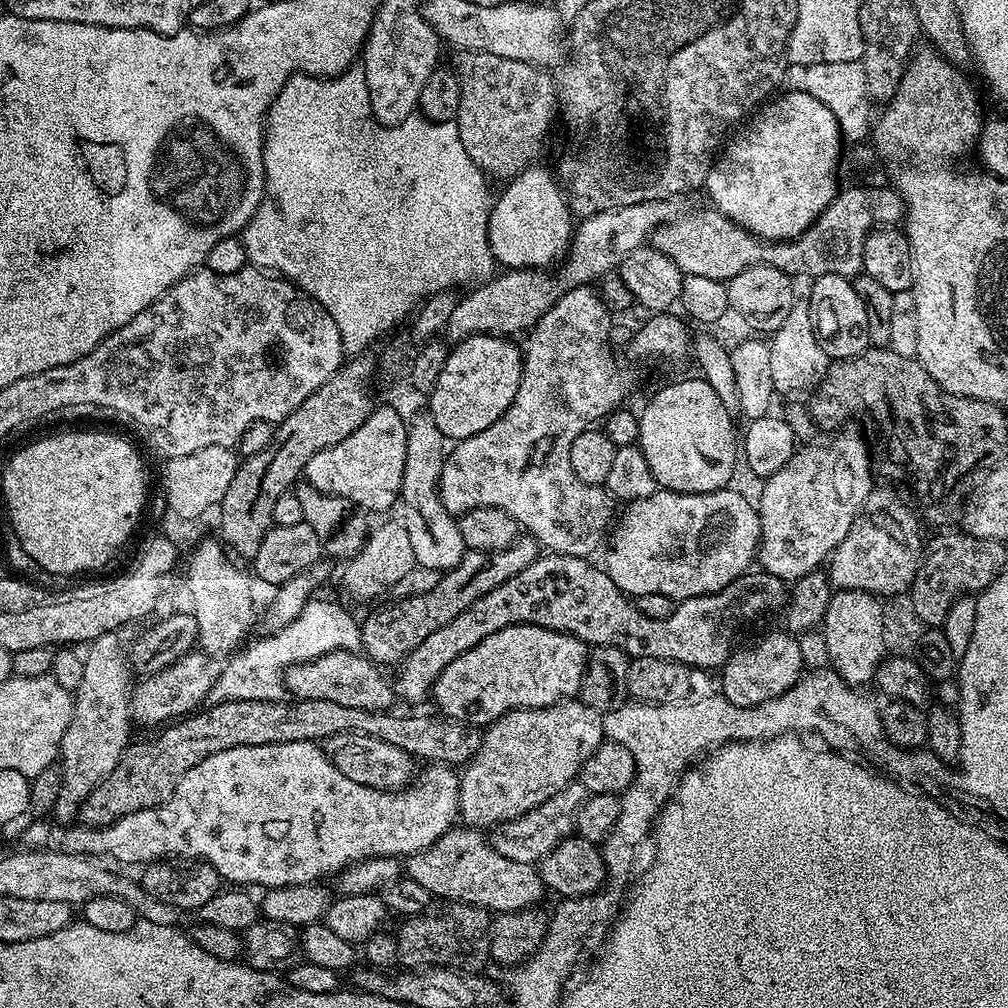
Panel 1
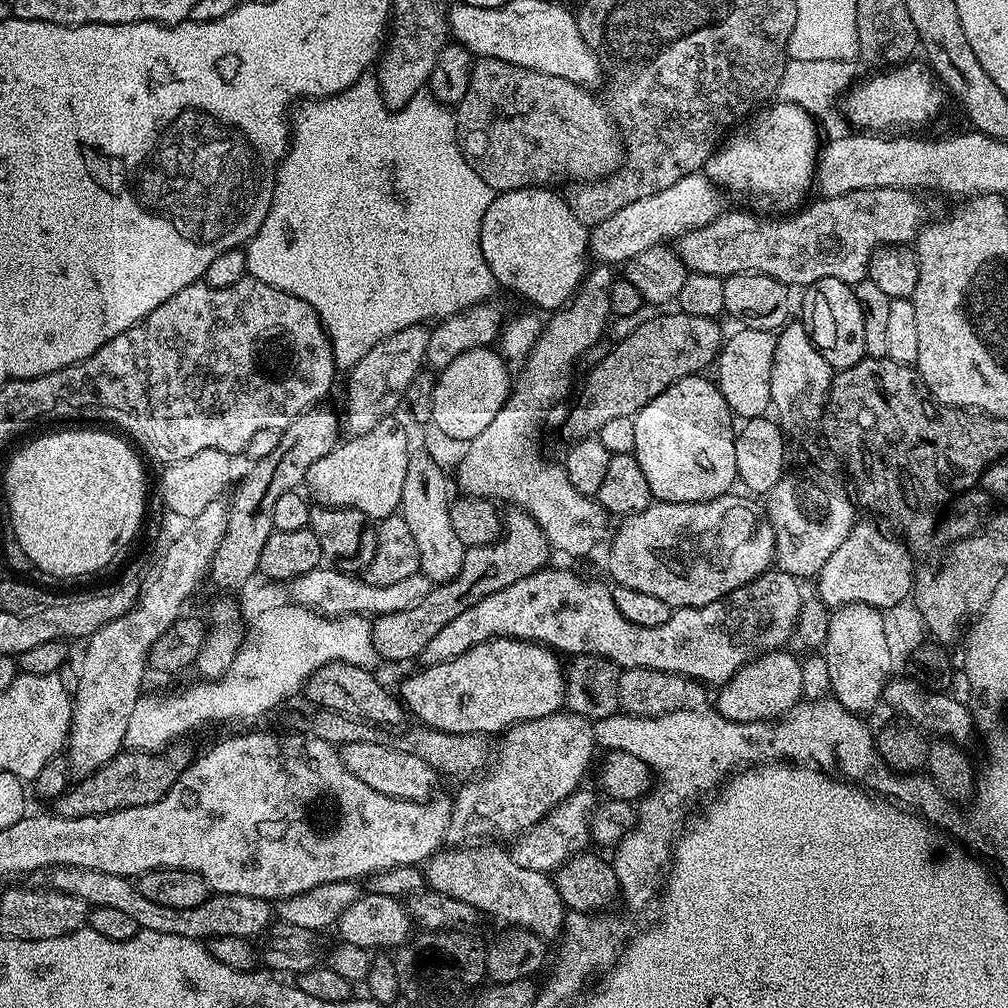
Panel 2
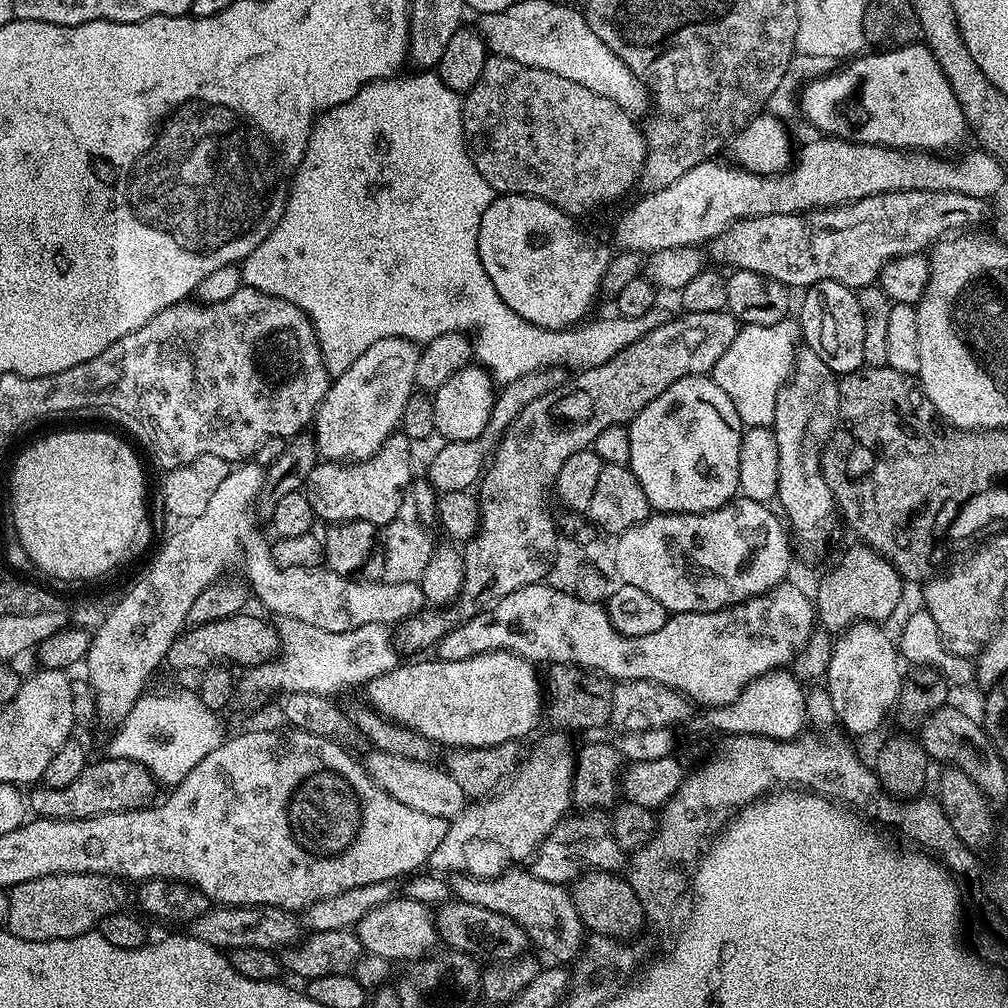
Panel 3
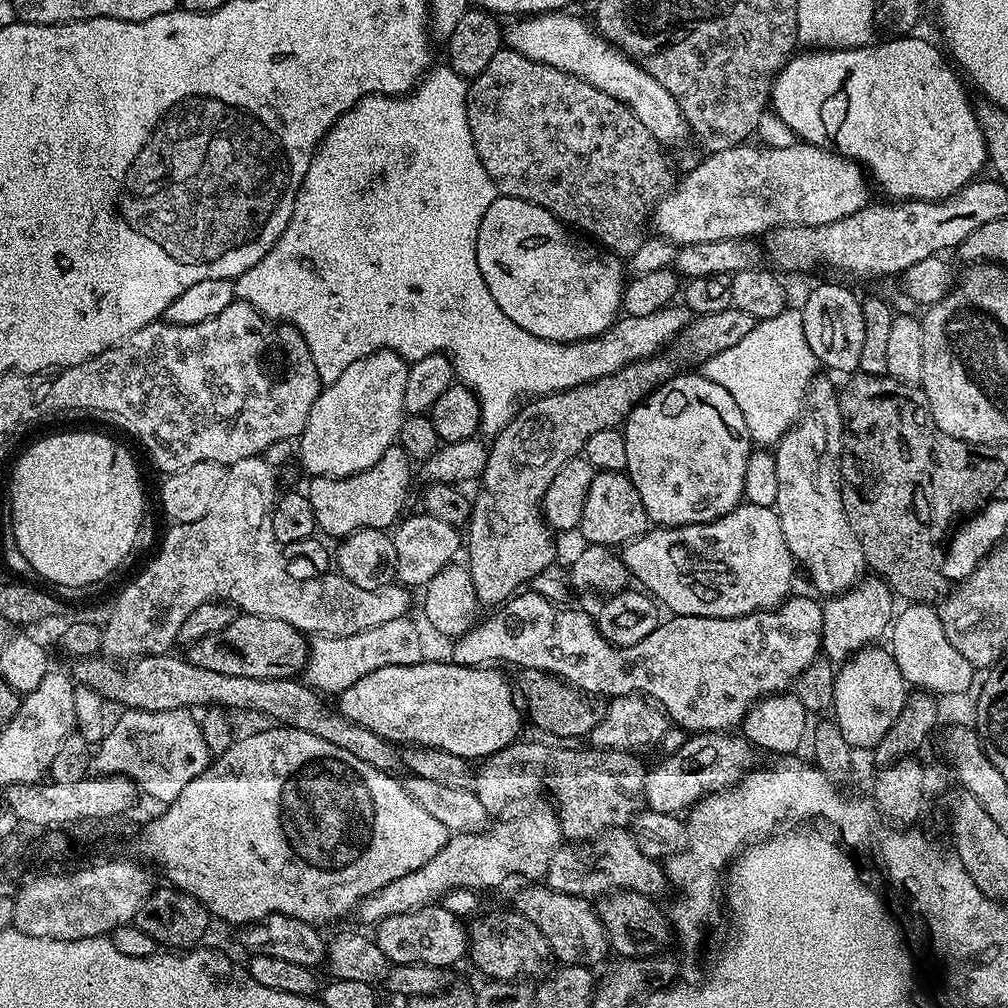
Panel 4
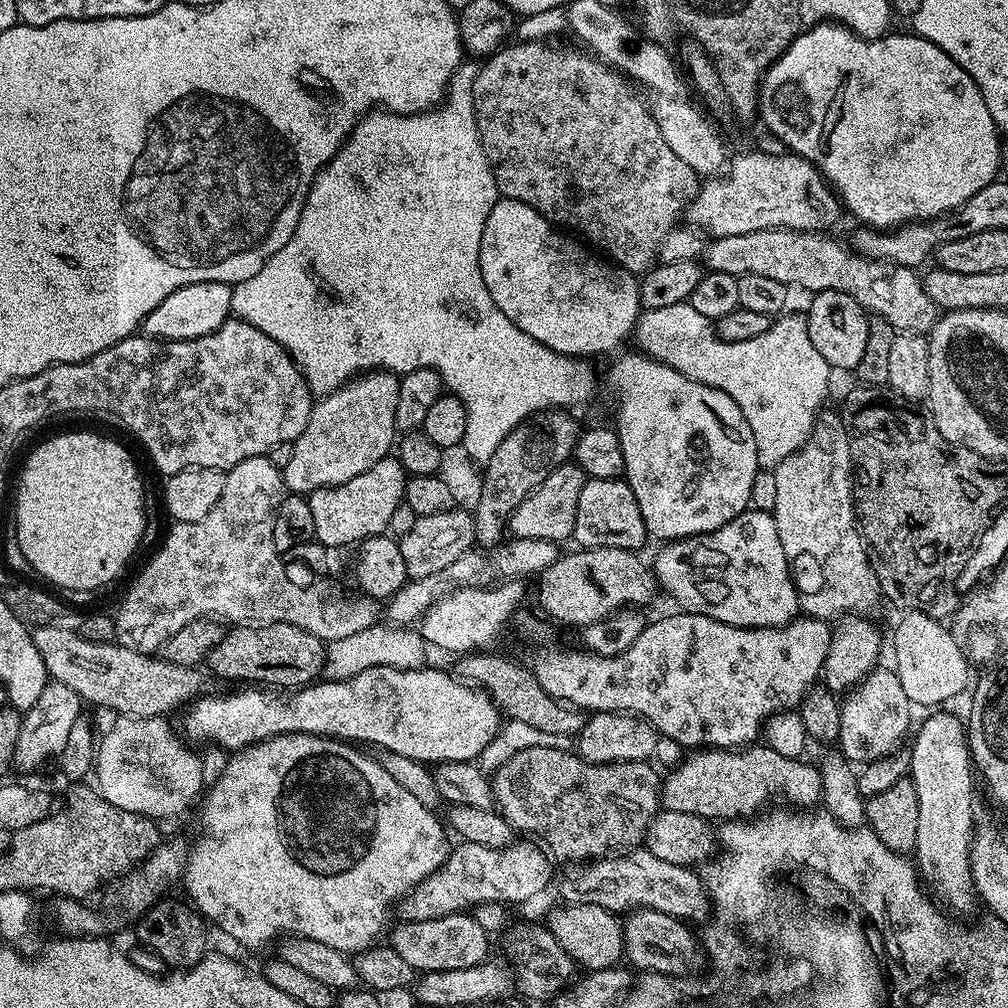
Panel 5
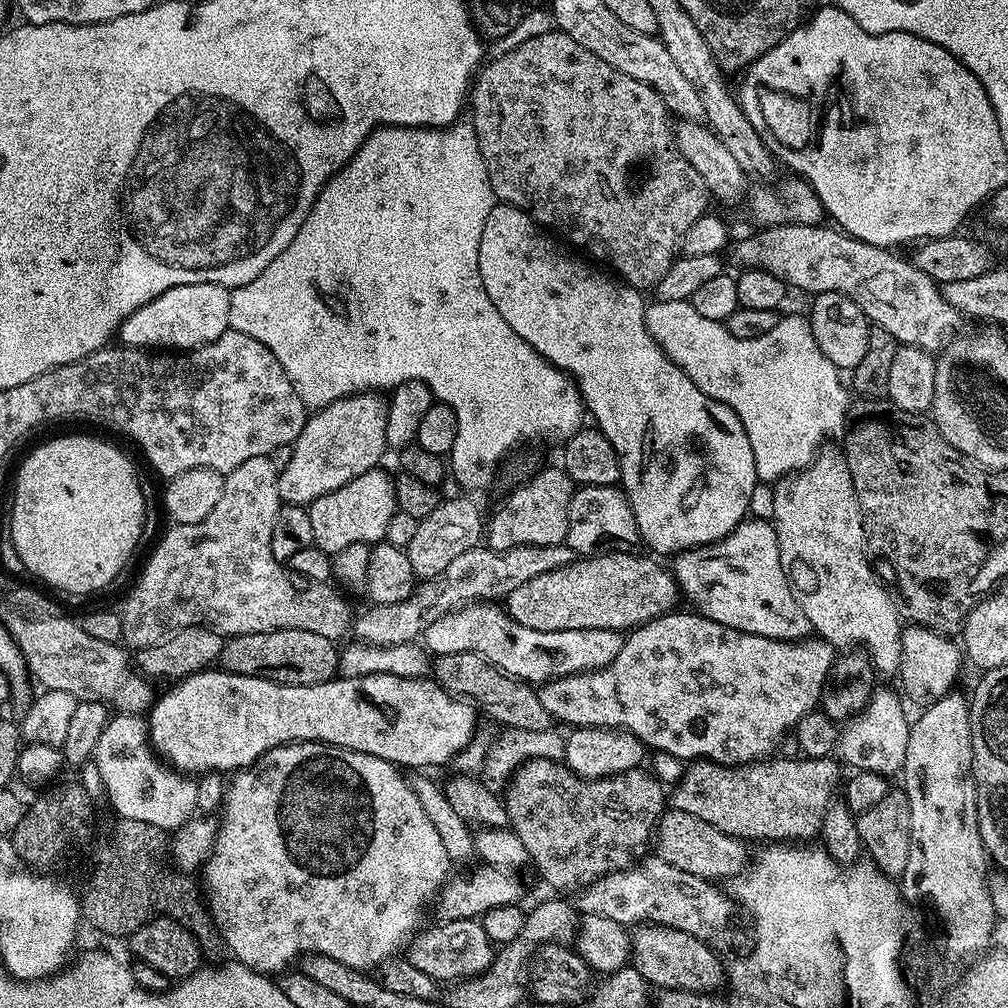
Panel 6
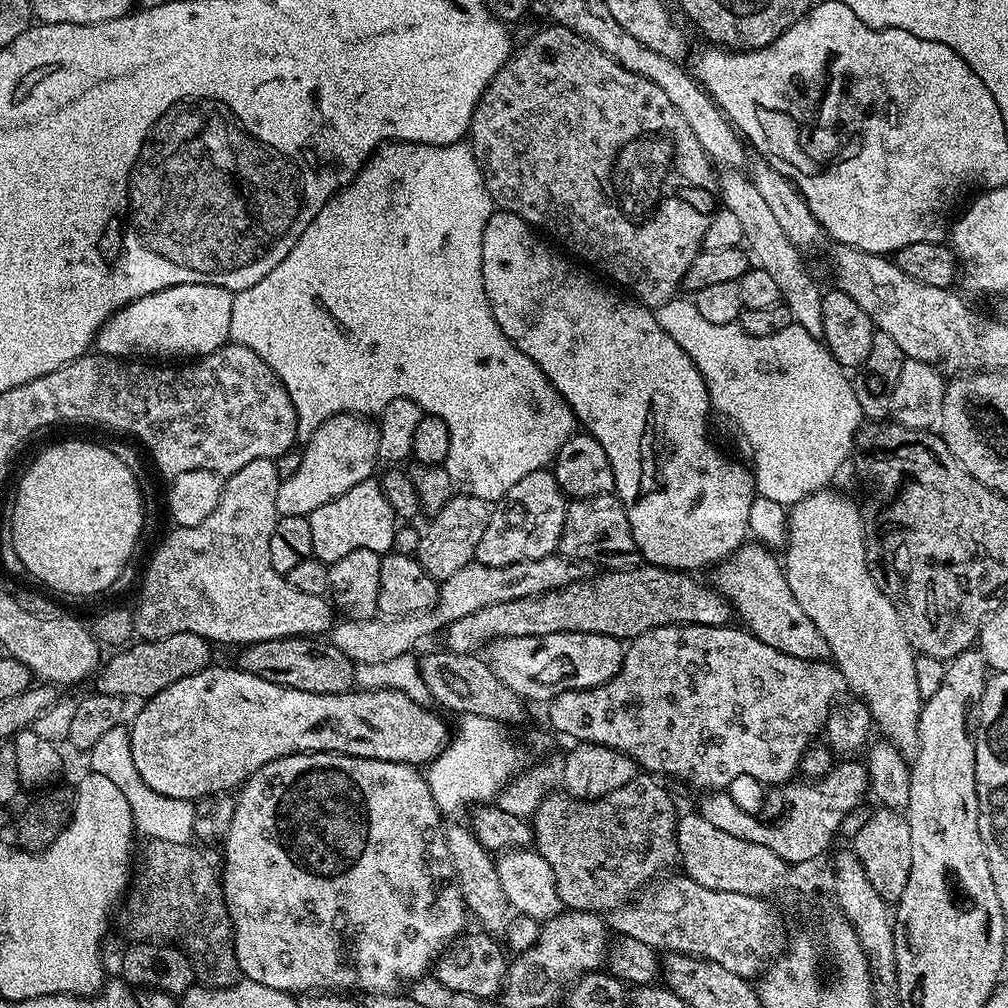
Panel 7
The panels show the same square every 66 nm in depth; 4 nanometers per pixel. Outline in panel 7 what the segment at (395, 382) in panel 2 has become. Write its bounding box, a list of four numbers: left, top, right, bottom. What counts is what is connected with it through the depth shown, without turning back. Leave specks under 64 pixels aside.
[275,413,379,517]

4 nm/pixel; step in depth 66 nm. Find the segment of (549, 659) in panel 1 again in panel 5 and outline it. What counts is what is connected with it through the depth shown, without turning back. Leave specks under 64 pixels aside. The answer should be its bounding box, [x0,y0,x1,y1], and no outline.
[182,666,502,766]

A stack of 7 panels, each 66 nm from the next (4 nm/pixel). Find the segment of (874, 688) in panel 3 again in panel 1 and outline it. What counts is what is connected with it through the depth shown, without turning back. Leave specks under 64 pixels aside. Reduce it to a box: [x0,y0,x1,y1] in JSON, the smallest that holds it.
[822,590,885,686]

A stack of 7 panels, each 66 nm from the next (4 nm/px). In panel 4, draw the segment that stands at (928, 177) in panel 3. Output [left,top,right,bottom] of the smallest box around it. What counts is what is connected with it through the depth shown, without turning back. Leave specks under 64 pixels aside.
[650,142,870,246]

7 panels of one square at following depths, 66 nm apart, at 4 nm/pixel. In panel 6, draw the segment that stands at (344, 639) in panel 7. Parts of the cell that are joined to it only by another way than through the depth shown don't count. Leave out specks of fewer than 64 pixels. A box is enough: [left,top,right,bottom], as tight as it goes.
[354,543,574,648]

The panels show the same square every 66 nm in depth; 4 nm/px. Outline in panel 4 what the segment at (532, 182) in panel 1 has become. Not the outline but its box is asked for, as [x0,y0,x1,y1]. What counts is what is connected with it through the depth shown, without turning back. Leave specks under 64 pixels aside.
[476,195,626,344]

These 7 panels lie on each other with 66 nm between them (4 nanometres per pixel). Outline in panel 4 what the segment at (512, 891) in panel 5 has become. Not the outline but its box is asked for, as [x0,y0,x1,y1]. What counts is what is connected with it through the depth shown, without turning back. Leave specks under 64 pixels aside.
[360,807,562,926]

